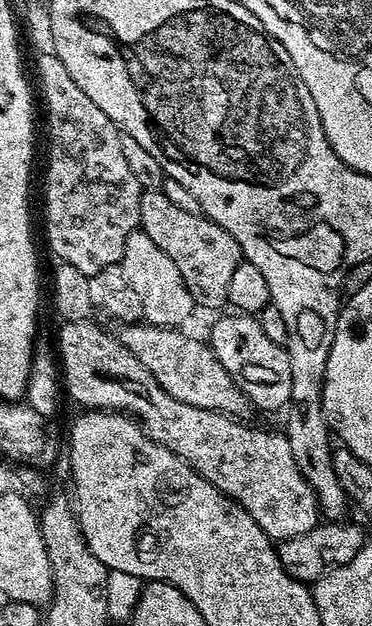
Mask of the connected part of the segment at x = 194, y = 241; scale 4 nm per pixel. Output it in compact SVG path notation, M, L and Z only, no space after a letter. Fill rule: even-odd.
M161 189L144 190L141 197L141 213L139 214L139 227L177 265L193 301L200 307L228 306L229 281L237 265L244 262L243 250L237 241L221 225L200 213L194 215L178 205L173 205L169 197Z

